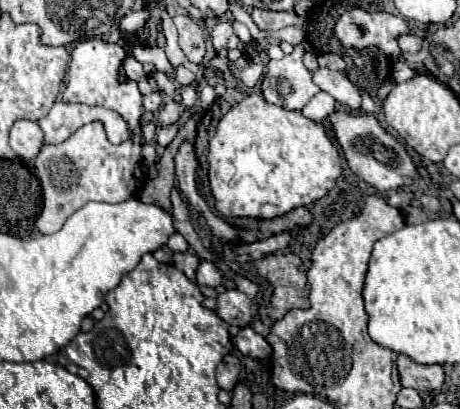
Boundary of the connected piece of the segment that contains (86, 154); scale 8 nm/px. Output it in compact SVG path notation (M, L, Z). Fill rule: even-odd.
M99 122L79 128L71 138L59 146L45 144L35 158L35 172L43 186L43 210L35 220L41 234L57 232L63 222L87 202L123 202L131 198L137 184L143 180L141 144L127 140L113 146Z

